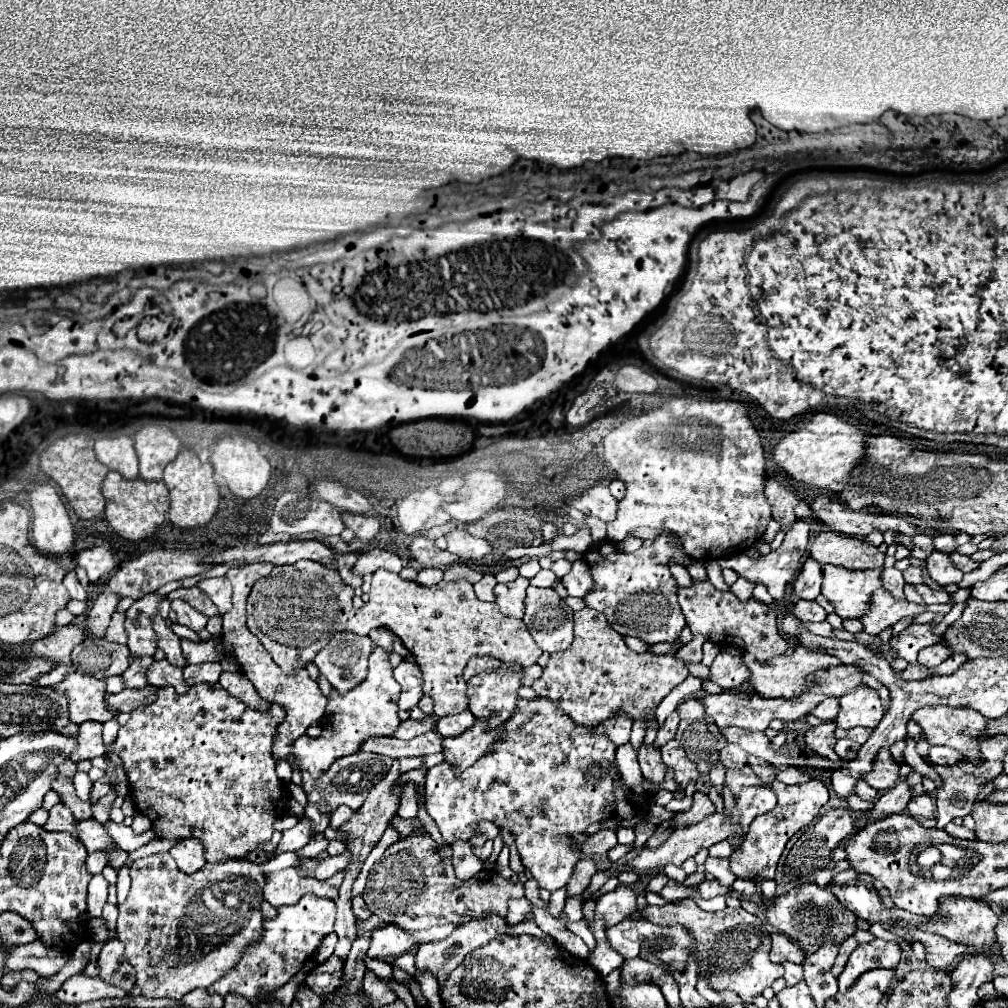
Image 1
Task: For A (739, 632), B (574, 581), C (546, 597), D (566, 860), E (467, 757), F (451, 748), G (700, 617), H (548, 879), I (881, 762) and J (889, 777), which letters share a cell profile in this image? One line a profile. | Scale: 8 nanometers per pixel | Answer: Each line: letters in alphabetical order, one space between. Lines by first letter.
A G
B
C
D H
E F
I J

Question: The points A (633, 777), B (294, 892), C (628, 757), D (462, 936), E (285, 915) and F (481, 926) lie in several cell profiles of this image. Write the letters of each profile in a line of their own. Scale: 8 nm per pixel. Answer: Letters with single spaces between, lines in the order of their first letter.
A C
B
D F
E

